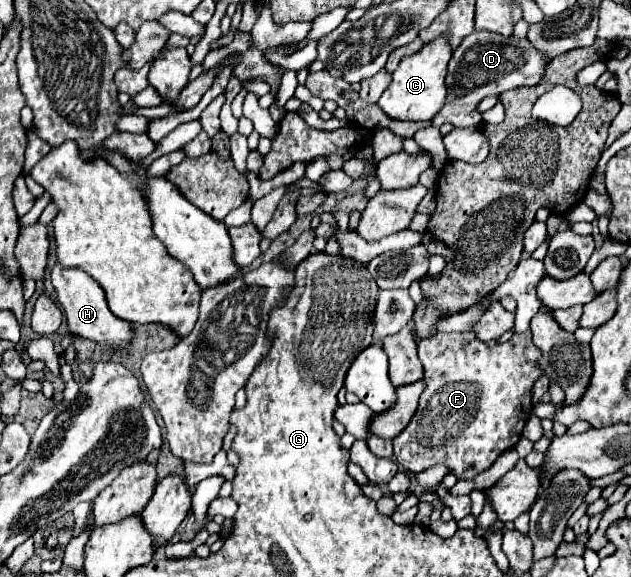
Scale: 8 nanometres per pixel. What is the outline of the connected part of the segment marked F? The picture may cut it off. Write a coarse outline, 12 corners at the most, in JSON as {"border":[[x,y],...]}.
{"border":[[531,333],[419,341],[427,389],[393,439],[409,473],[473,479],[521,439]]}

